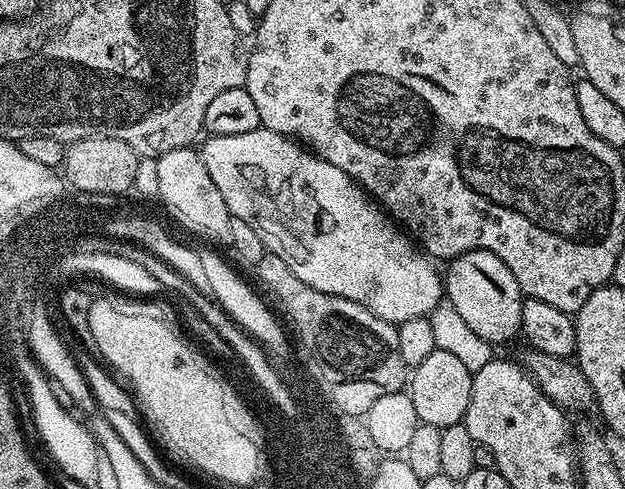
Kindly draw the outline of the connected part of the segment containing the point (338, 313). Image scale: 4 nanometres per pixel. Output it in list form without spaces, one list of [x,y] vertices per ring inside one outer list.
[[[264,251],[257,271],[264,290],[275,299],[274,307],[283,311],[295,331],[300,362],[307,367],[313,384],[323,386],[340,413],[362,417],[377,398],[404,391],[409,369],[401,358],[401,350],[397,350],[396,325],[377,318],[377,314],[357,302],[349,302],[349,298],[313,290],[272,252]]]

